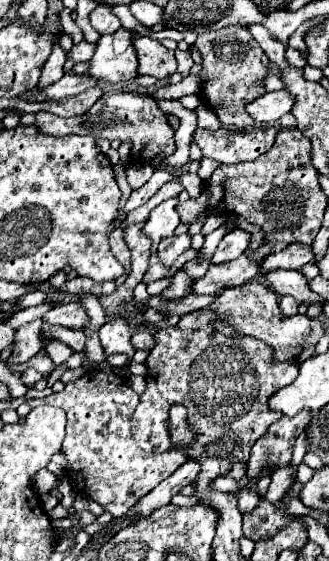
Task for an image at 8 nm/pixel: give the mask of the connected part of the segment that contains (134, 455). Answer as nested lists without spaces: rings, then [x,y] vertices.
[[[93,370],[93,374],[67,382],[61,392],[45,398],[27,398],[29,406],[51,404],[67,412],[67,434],[61,452],[67,458],[69,478],[81,494],[99,502],[113,518],[125,516],[143,494],[171,476],[187,460],[187,446],[195,440],[195,430],[187,422],[187,408],[173,404],[169,410],[173,448],[167,452],[143,452],[131,434],[131,416],[137,402],[139,396],[131,390],[129,382],[113,370]]]

